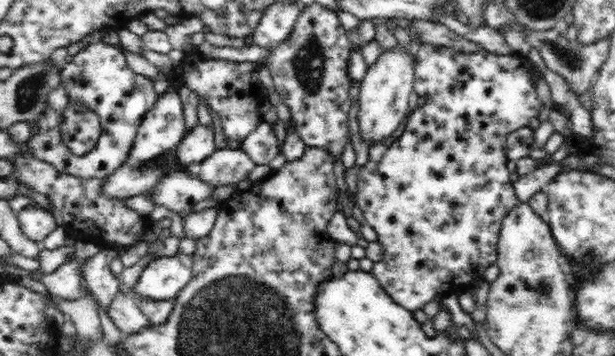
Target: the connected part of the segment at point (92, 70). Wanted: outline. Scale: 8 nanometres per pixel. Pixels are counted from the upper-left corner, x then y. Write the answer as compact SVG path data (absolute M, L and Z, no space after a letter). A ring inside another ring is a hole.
M104 42L88 44L69 63L62 63L60 83L48 94L43 116L36 121L27 122L29 126L38 128L35 134L27 139L33 157L54 167L64 169L78 179L88 180L94 177L106 177L124 164L132 149L137 131L144 116L154 107L157 97L152 80L144 75L136 74L126 64L124 54L113 45ZM69 103L86 104L100 116L102 133L98 137L96 147L86 155L74 155L64 142L59 132L62 112Z

